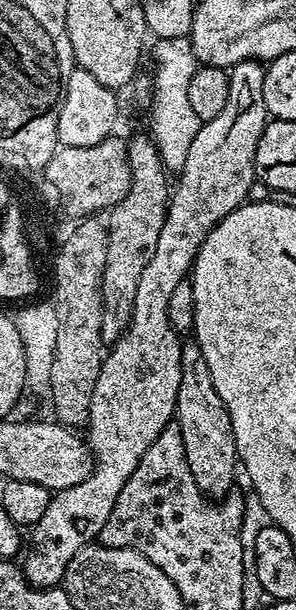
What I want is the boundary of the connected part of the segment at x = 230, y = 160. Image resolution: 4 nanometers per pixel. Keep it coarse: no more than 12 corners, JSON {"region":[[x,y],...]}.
{"region":[[258,61],[178,171],[131,318],[106,351],[91,474],[54,491],[21,569],[55,588],[172,425],[169,296],[248,201],[269,121]]}

